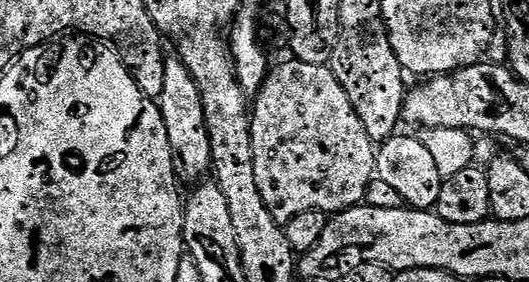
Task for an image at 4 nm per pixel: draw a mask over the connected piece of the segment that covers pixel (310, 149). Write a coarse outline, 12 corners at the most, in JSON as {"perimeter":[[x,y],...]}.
{"perimeter":[[289,60],[252,102],[275,222],[357,206],[376,146],[329,65]]}

